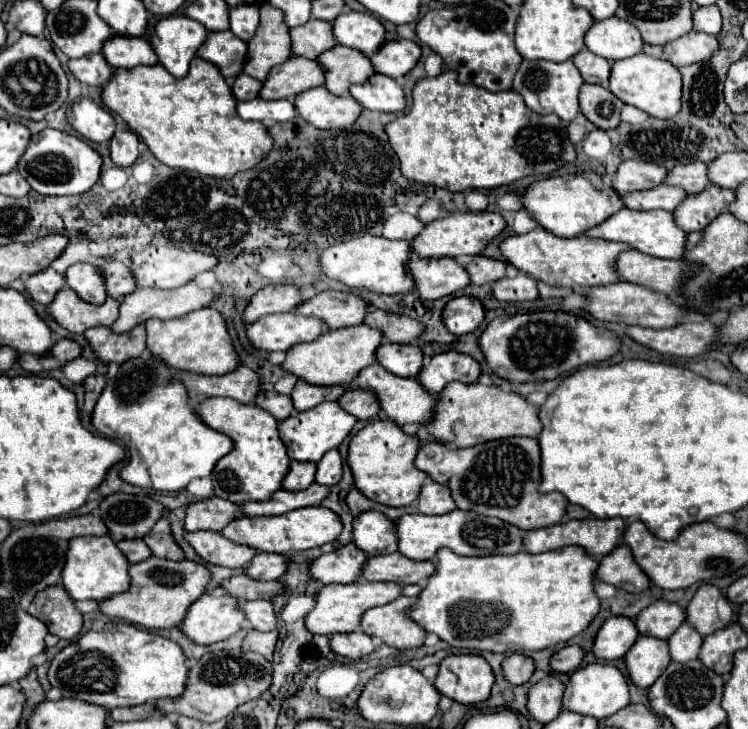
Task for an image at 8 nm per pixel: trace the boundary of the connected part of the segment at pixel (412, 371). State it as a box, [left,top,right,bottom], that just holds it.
[375,341,423,377]

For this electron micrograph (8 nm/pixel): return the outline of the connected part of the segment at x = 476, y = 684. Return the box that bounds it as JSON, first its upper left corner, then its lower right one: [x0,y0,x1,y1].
[435,655,495,705]

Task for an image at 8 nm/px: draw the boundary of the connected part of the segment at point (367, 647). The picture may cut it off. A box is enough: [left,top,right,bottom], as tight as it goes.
[331,631,375,659]

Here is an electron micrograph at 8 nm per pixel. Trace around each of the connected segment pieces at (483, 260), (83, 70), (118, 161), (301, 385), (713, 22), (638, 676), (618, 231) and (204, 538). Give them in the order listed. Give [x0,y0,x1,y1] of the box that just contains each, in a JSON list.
[[465,255,505,285],[69,53,113,87],[111,129,139,167],[291,381,345,411],[693,5,723,35],[625,637,671,689],[585,207,687,259],[183,531,257,569]]

